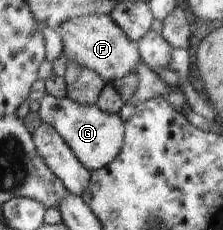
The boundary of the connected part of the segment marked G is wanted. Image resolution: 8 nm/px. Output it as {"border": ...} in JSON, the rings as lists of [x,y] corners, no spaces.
{"border":[[[45,95],[40,100],[39,116],[43,123],[51,125],[63,138],[63,141],[71,148],[80,164],[87,170],[95,171],[107,167],[121,151],[124,142],[125,124],[120,114],[109,114],[99,110],[96,104],[93,106],[81,106],[68,97],[61,99]]]}

